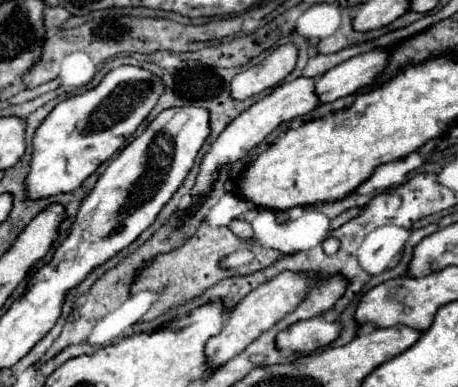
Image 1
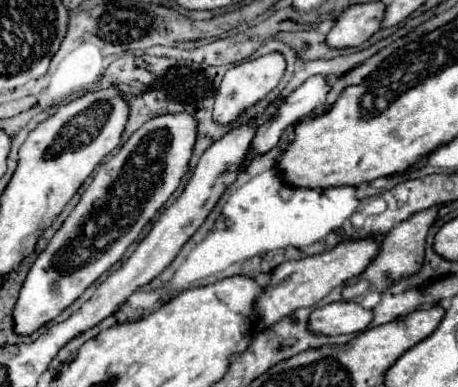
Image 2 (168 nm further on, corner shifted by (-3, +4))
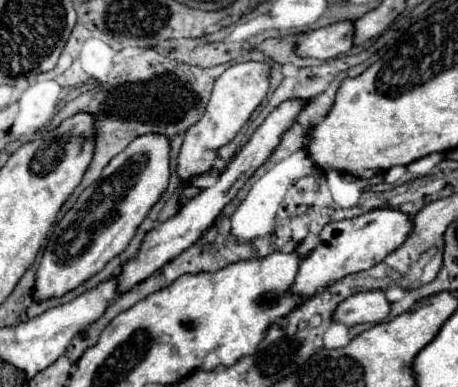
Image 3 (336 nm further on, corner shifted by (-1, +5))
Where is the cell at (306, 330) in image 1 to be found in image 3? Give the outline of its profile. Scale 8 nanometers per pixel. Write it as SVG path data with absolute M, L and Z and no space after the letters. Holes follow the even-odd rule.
M367 291L355 293L335 309L335 321L343 325L357 323L381 323L387 319L391 311L391 303L385 297L385 291Z

